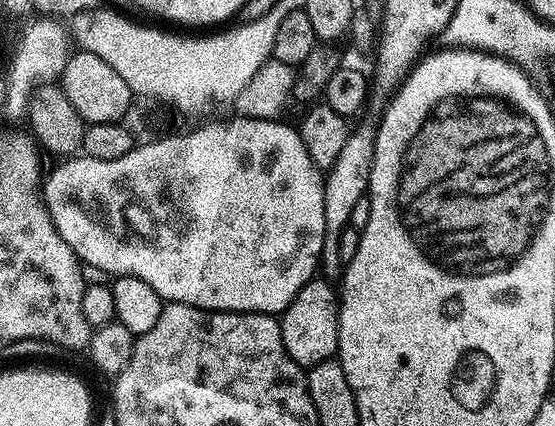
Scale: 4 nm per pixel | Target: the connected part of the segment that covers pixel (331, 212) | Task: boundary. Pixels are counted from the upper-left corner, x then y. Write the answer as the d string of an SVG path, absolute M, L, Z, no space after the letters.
M354 129L350 133L347 144L343 144L343 152L339 152L339 160L335 160L333 167L324 175L323 220L325 221L325 243L321 249L320 265L323 267L324 277L329 280L336 279L343 270L339 260L339 236L349 225L351 208L355 208L355 204L359 204L359 200L366 197L369 192L374 137L375 134L372 129Z

